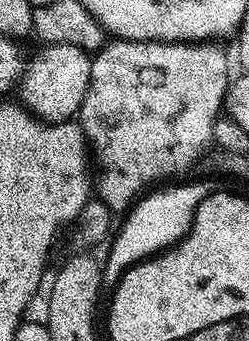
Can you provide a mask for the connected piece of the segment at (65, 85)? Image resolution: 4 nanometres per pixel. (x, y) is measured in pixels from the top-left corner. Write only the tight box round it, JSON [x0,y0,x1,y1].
[18,44,92,123]

